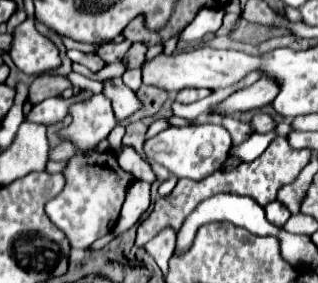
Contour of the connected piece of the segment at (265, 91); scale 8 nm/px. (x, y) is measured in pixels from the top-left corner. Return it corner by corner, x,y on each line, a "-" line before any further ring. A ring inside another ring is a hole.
260,79
254,85
230,95
226,101
220,105
212,107
216,113
244,113
244,111
254,111
260,107
266,107
274,101
274,97
280,93
280,85
276,79

